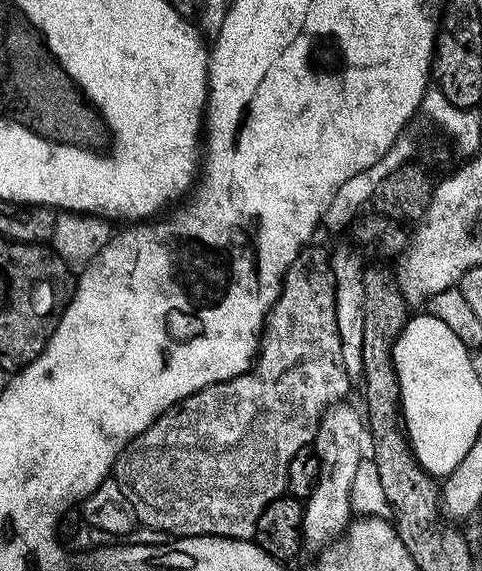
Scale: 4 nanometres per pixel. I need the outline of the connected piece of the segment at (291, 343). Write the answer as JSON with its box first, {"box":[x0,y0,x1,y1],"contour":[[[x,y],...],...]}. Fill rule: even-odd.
{"box":[111,250,349,540],"contour":[[[315,250],[310,254],[306,268],[302,264],[296,264],[287,272],[279,297],[276,298],[275,305],[271,307],[271,312],[267,315],[259,350],[251,369],[231,380],[217,382],[215,385],[203,387],[201,390],[187,395],[185,399],[179,401],[172,408],[165,409],[145,431],[123,448],[114,462],[111,476],[123,488],[126,498],[132,503],[136,521],[142,527],[156,528],[157,531],[166,533],[171,538],[180,536],[220,536],[230,540],[251,540],[255,535],[257,518],[261,518],[261,510],[265,510],[265,506],[269,506],[269,502],[273,502],[278,496],[287,492],[287,471],[289,470],[289,462],[293,460],[293,454],[297,454],[297,450],[313,444],[324,409],[332,402],[346,397],[343,395],[349,389],[347,376],[340,364],[340,338],[336,325],[337,278],[330,257],[327,250],[326,252]]]}

